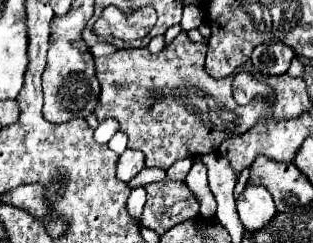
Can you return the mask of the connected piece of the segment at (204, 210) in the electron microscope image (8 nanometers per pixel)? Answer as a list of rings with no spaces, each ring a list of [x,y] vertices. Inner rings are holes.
[[[193,163],[185,182],[189,185],[189,189],[193,191],[193,195],[197,197],[199,205],[201,205],[201,215],[203,217],[213,217],[217,205],[215,205],[215,197],[209,189],[209,183],[207,183],[207,167],[203,163]]]

